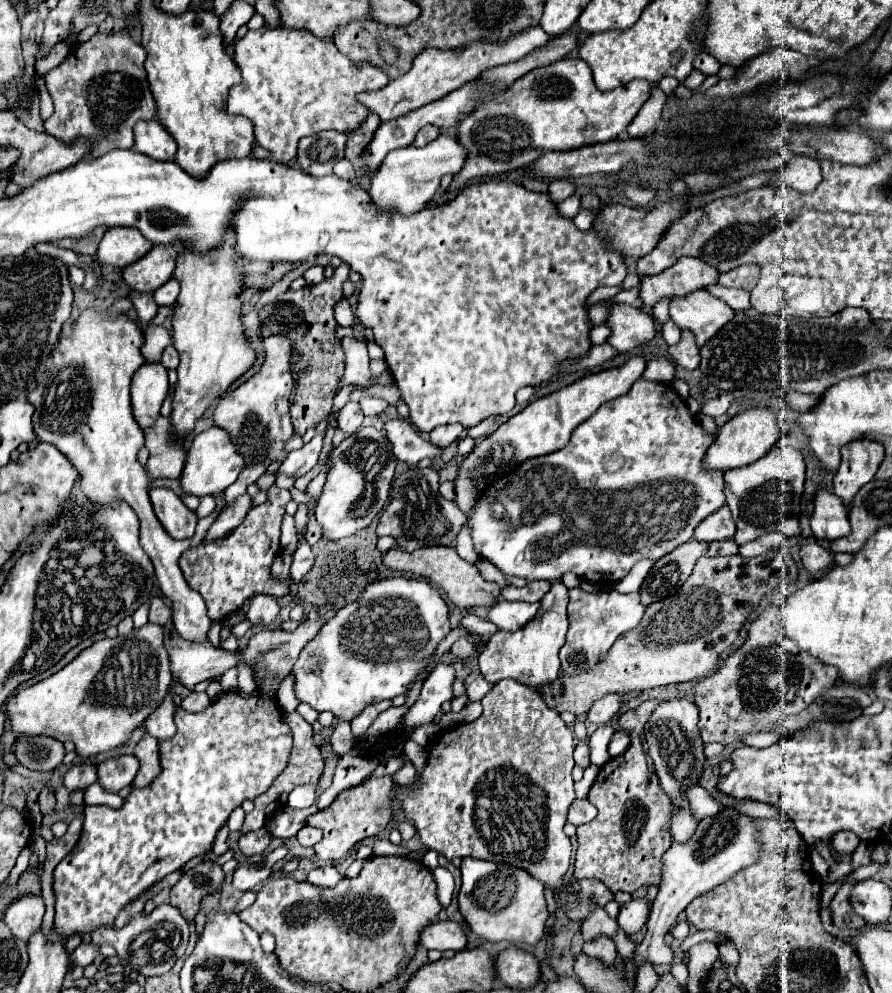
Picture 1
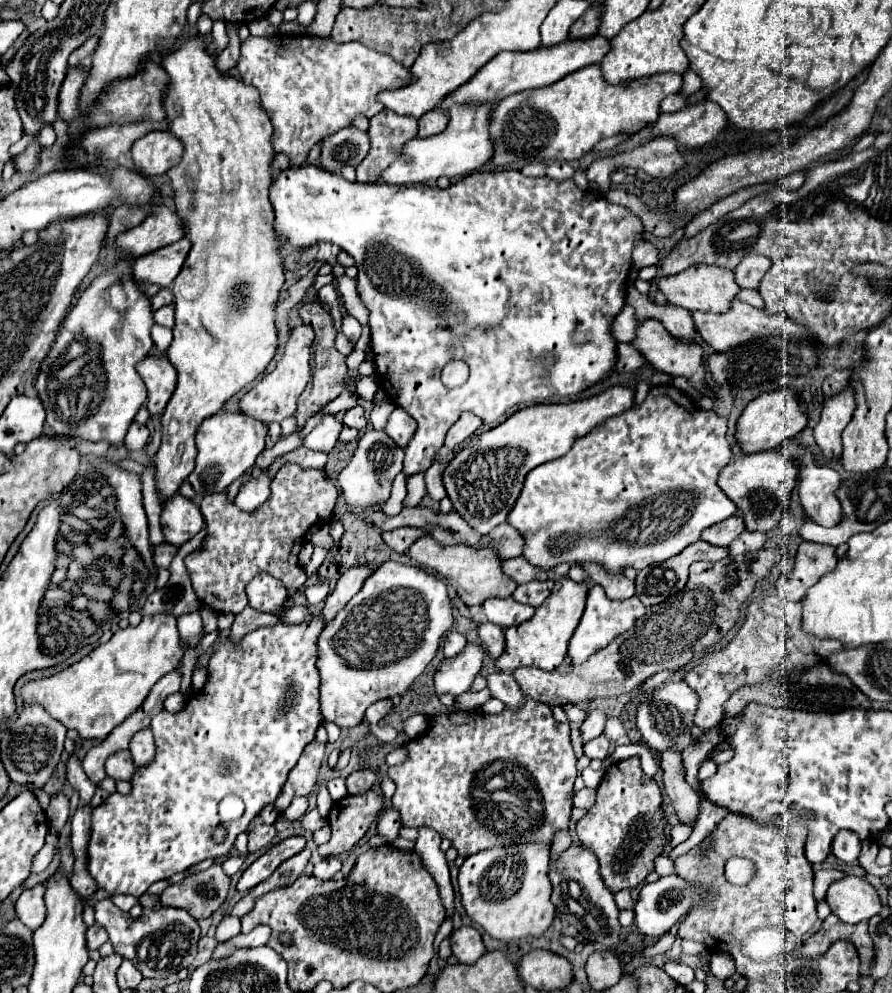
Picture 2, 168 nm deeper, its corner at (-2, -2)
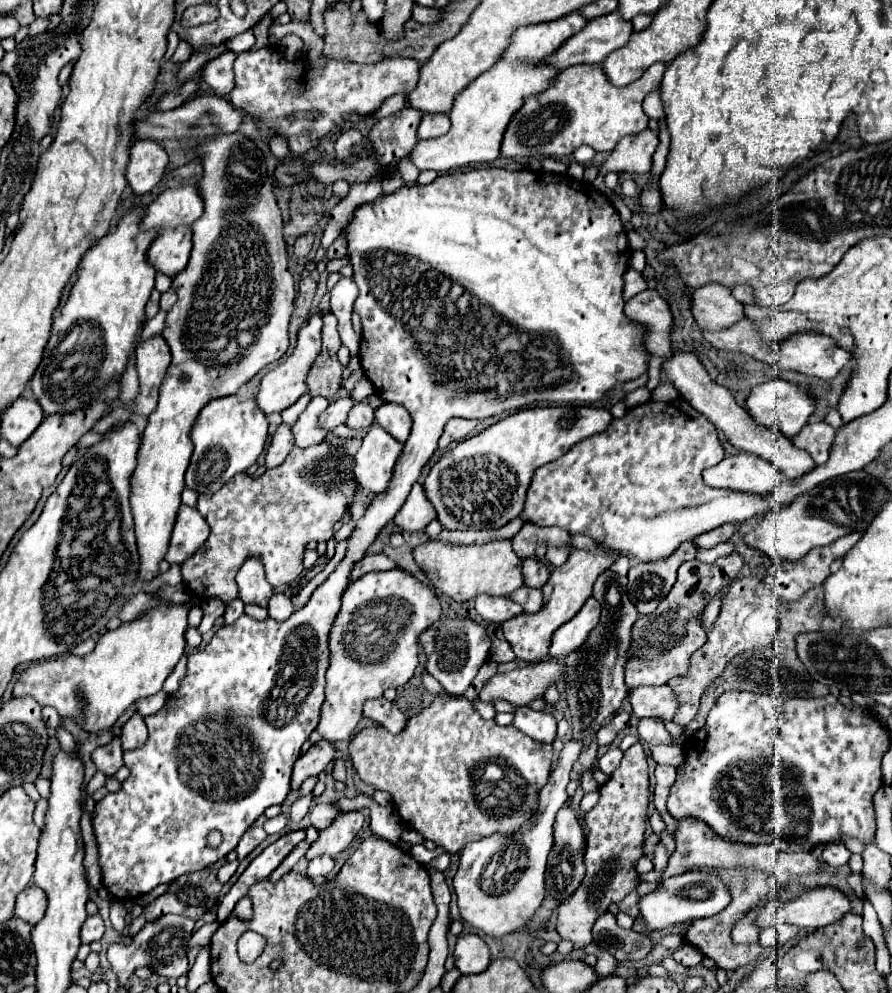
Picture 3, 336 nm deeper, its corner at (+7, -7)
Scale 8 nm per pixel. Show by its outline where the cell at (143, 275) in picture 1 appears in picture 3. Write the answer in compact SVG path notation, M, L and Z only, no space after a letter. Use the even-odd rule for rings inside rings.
M178 227L162 231L148 247L146 259L158 273L174 277L188 263L190 249L192 249L190 227Z

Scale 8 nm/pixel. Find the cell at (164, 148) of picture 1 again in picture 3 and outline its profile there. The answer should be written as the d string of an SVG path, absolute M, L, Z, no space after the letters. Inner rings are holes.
M134 141L130 147L130 163L126 179L136 195L152 191L162 179L168 165L168 153L156 141Z

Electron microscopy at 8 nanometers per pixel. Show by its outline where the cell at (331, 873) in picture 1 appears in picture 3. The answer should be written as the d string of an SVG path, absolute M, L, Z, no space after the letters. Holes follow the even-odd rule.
M324 855L324 857L316 857L316 859L312 859L312 861L308 863L306 875L308 875L308 877L328 875L332 869L334 869L334 859L328 857L328 855Z

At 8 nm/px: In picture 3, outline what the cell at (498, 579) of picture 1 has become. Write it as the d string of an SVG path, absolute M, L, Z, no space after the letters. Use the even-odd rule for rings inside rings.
M524 559L522 561L522 575L524 575L524 585L542 587L548 581L550 571L548 571L548 567L542 561Z

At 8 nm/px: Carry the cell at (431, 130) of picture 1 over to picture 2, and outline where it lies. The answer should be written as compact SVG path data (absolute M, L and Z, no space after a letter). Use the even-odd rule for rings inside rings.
M431 110L419 118L419 136L429 138L443 132L449 124L449 114L443 110Z

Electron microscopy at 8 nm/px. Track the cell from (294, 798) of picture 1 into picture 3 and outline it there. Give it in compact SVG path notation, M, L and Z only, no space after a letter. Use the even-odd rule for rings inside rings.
M280 813L280 815L272 817L272 819L266 819L264 831L266 831L266 833L280 833L280 831L286 827L286 823L288 823L288 817L286 817L284 813Z

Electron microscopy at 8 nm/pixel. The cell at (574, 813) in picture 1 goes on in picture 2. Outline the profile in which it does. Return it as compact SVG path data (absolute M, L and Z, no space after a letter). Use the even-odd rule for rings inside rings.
M581 788L579 792L575 792L575 798L573 798L573 804L577 806L577 808L591 808L593 806L593 802L595 802L595 790L591 790L591 788Z

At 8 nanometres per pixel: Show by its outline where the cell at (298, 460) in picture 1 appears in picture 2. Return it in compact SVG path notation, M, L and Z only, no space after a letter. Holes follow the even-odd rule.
M333 414L325 416L321 420L319 426L315 426L307 438L305 438L305 448L311 448L311 450L321 450L321 452L329 452L333 450L337 438L339 438L339 432L343 428L343 422L339 422Z

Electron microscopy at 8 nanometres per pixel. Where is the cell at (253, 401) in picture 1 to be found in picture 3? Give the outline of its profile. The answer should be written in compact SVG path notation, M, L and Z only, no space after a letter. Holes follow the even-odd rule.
M318 313L310 315L310 319L304 323L304 327L300 327L298 331L298 341L296 347L292 351L290 357L286 357L286 361L282 361L282 365L278 365L276 369L270 369L260 383L260 391L254 395L254 401L258 403L258 407L270 415L270 413L280 413L284 409L288 409L290 405L294 405L304 393L306 393L306 373L310 369L310 365L314 363L316 355L320 353L320 331L322 331L322 319Z

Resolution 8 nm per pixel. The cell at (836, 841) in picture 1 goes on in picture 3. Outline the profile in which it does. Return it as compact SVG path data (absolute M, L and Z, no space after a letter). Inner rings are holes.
M834 841L834 843L828 843L828 845L824 847L824 851L822 851L822 861L828 863L828 865L832 865L832 867L842 867L842 865L848 863L850 855L852 855L852 853L846 849L844 843Z

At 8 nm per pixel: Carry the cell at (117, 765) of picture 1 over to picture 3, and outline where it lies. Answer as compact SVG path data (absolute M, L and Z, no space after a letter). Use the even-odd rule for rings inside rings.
M114 739L112 743L98 747L92 753L92 761L96 765L98 771L102 771L104 775L112 777L124 763L122 763L122 749L120 749L120 739Z

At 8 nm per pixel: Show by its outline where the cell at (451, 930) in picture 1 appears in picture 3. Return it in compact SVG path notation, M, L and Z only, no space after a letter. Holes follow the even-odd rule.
M460 935L454 947L454 963L462 975L482 973L490 963L488 945L478 935Z

